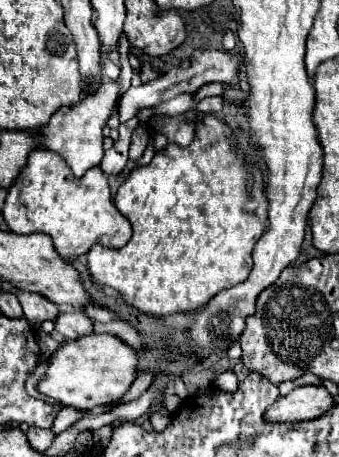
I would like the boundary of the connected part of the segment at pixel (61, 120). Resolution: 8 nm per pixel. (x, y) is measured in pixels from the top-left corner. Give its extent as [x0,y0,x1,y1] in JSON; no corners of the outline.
[38,80,118,176]

